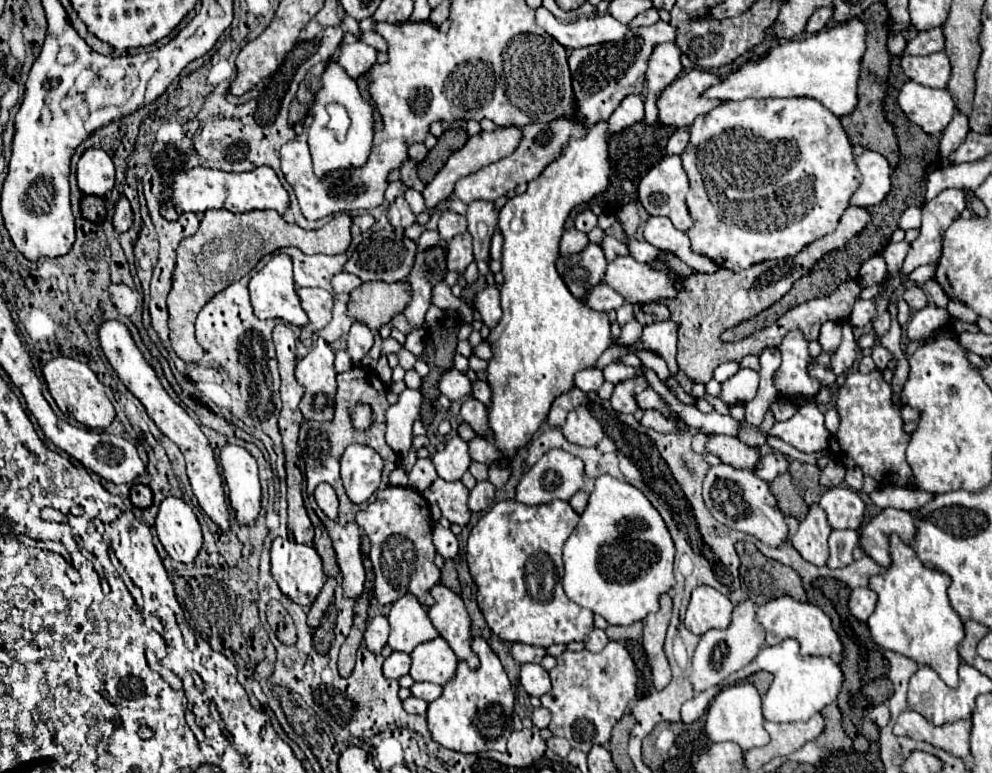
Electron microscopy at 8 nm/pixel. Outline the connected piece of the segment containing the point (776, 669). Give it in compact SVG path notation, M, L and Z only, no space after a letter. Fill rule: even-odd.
M788 638L776 646L764 646L748 666L734 672L726 680L730 680L730 684L734 684L760 670L774 674L774 682L766 692L764 708L762 708L764 718L772 720L772 722L798 722L798 720L806 722L816 712L820 712L824 706L832 704L842 686L842 672L840 672L838 664L834 664L830 658L802 656L798 642L792 638Z

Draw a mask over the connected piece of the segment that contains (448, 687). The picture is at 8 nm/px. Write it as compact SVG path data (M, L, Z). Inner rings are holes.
M476 640L472 650L480 658L480 668L470 670L466 662L458 664L454 678L444 684L442 696L428 704L428 730L434 742L462 754L488 752L494 742L498 752L506 752L506 740L512 732L514 690L498 656L484 640Z

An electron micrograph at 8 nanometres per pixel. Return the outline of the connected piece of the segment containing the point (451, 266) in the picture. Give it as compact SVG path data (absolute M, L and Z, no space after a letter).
M470 232L454 236L452 240L446 242L446 248L448 248L448 258L446 258L448 260L448 270L454 270L454 272L462 274L466 270L466 266L474 260Z

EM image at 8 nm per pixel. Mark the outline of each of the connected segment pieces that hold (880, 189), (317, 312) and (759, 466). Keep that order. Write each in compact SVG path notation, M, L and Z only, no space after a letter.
M864 150L864 154L854 156L854 162L862 174L862 184L850 198L850 206L868 208L880 204L884 196L890 192L890 174L892 168L888 166L886 158L878 152Z
M298 288L298 298L302 302L302 308L306 310L310 322L302 326L300 342L310 348L312 344L312 334L328 324L332 318L332 294L322 288Z
M766 452L760 454L760 460L756 462L756 466L752 468L754 474L758 474L758 478L772 482L778 474L788 470L788 460L784 458L784 454L780 452Z

